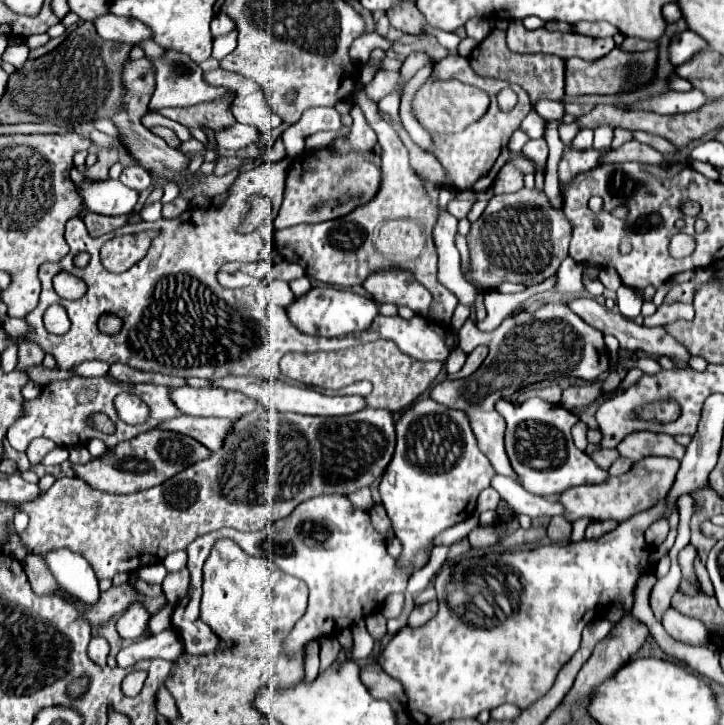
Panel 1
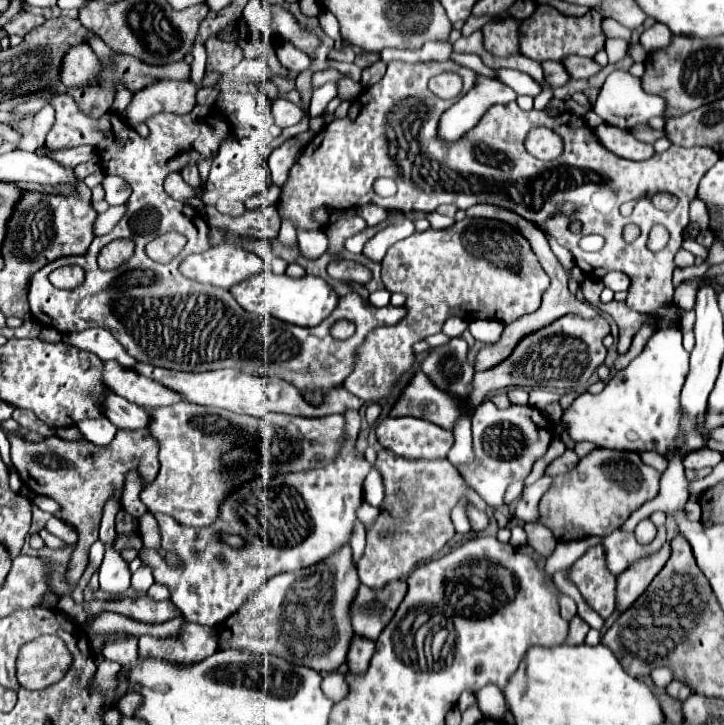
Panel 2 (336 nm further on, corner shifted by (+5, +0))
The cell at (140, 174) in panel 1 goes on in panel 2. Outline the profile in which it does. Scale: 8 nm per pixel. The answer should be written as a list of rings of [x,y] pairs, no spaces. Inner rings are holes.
[[[106,176],[102,180],[102,188],[104,188],[104,194],[106,194],[104,200],[110,206],[122,206],[122,204],[126,204],[126,200],[130,196],[128,184],[122,178],[118,178],[118,176]]]

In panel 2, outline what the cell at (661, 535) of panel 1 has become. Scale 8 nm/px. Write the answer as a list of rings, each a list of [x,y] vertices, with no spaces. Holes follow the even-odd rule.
[[[646,518],[646,520],[642,520],[642,522],[636,526],[634,536],[636,536],[636,540],[638,540],[640,544],[650,544],[650,542],[654,540],[654,536],[656,536],[656,526]]]

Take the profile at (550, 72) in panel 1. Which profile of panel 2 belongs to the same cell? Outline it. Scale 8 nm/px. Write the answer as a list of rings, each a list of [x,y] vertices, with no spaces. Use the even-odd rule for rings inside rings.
[[[502,20],[490,22],[482,28],[484,46],[494,56],[512,56],[518,54],[518,26],[520,22]]]

